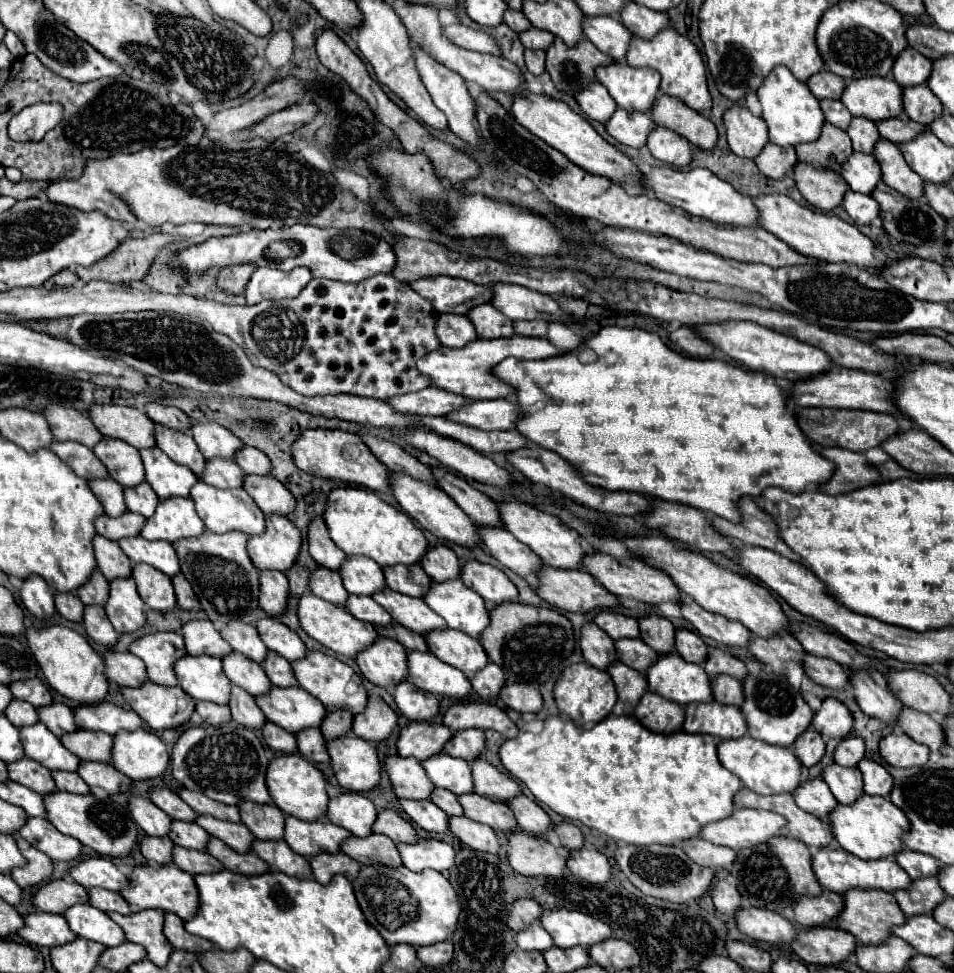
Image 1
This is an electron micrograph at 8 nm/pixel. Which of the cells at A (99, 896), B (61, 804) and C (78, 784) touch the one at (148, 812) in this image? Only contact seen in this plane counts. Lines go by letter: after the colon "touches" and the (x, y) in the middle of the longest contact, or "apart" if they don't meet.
A: apart
B: touches (132, 817)
C: apart

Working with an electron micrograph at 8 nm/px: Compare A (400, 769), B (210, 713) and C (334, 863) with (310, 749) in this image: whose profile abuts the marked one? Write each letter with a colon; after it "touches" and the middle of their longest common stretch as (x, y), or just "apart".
A: apart
B: apart
C: apart

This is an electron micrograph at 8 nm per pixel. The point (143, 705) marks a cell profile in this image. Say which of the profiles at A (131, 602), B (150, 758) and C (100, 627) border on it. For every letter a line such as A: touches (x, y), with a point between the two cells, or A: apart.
A: apart
B: touches (153, 731)
C: apart

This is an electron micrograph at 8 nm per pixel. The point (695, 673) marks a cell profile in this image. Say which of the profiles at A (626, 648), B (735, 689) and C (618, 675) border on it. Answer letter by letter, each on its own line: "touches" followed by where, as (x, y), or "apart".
A: touches (651, 663)
B: touches (711, 688)
C: touches (646, 681)

